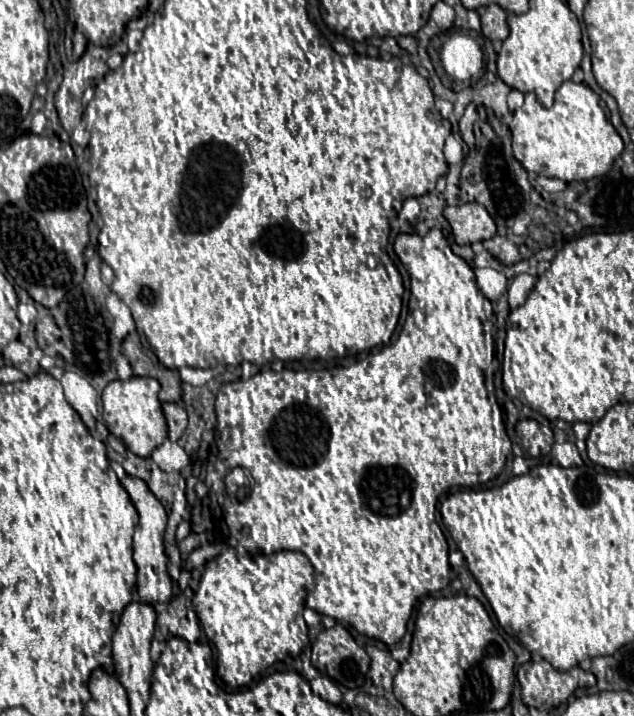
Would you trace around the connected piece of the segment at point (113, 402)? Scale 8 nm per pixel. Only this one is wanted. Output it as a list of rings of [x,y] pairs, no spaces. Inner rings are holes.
[[[132,376],[128,380],[114,380],[102,392],[102,418],[106,428],[124,440],[126,448],[136,456],[148,458],[166,438],[168,438],[168,424],[162,412],[162,402],[158,400],[160,384],[154,378]]]

